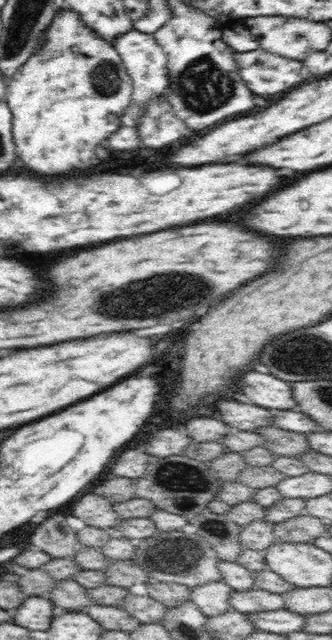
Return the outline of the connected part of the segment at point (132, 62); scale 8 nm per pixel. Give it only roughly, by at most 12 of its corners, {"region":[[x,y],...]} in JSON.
{"region":[[134,29],[114,48],[133,80],[125,112],[138,124],[169,85],[167,54]]}

